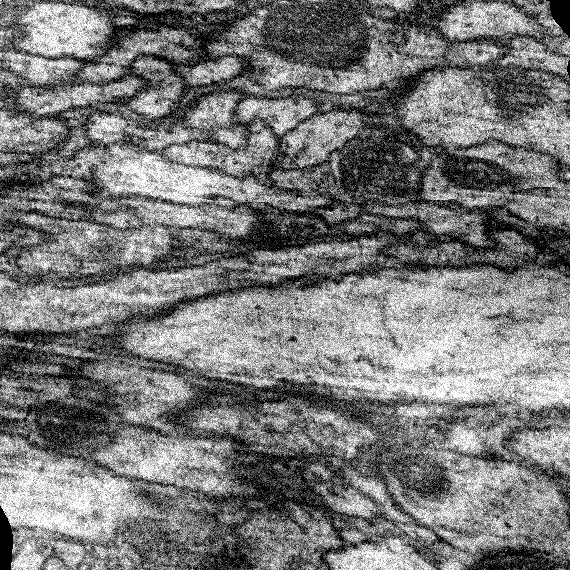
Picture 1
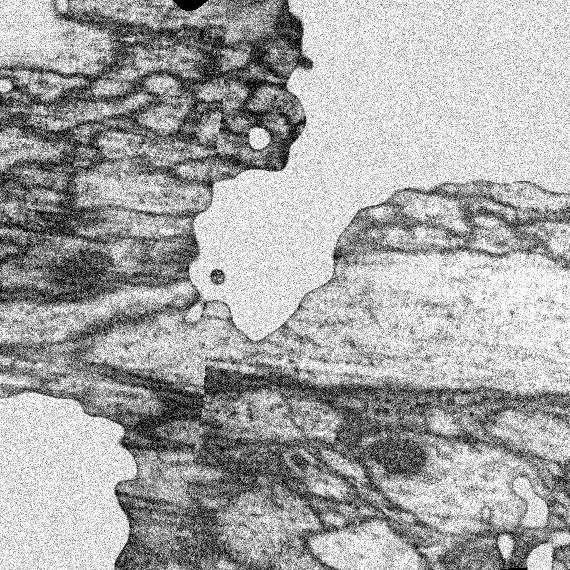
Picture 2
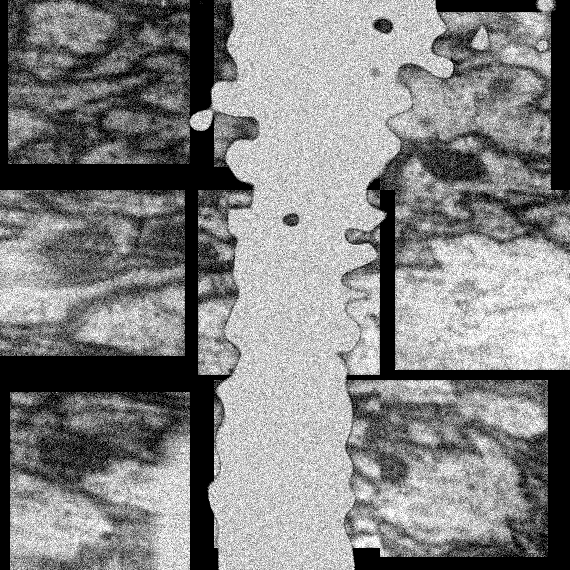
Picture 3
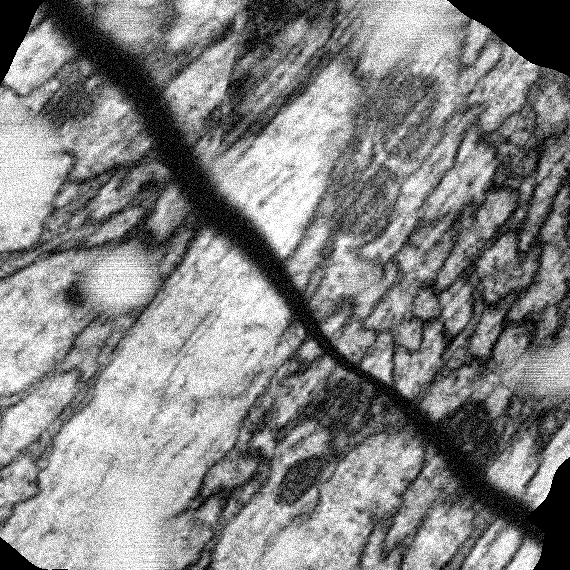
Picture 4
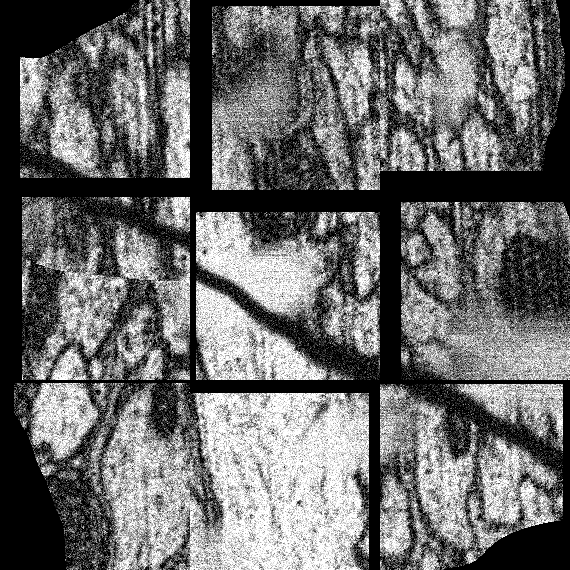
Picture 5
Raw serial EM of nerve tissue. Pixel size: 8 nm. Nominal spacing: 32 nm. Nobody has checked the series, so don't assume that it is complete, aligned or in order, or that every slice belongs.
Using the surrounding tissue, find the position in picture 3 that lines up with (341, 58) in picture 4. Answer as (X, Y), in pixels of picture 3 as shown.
(58, 336)

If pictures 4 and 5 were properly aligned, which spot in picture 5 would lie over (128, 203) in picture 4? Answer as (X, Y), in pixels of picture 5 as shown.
(144, 351)

